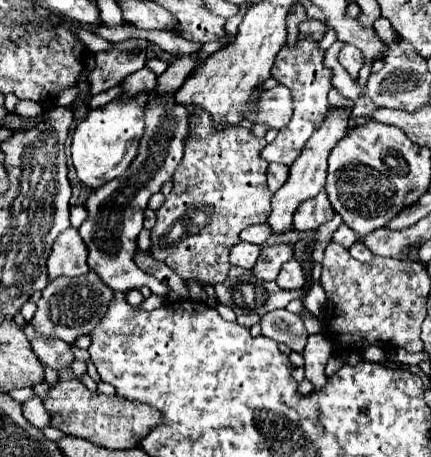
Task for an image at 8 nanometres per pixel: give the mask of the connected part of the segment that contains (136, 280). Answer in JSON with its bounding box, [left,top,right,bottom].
[79,92,189,296]

